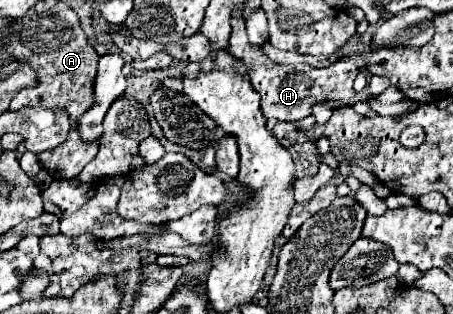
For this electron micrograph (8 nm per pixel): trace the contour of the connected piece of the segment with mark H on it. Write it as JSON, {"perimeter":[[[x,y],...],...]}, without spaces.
{"perimeter":[[[231,19],[231,41],[229,41],[229,53],[245,65],[247,77],[255,91],[261,95],[261,111],[267,119],[277,121],[299,121],[311,115],[311,107],[321,101],[339,101],[339,99],[351,99],[355,97],[353,81],[357,73],[366,68],[367,62],[362,58],[353,58],[349,61],[337,61],[325,69],[315,69],[311,65],[279,65],[267,59],[267,55],[249,45],[247,33],[245,33],[245,21],[243,19]]]}

